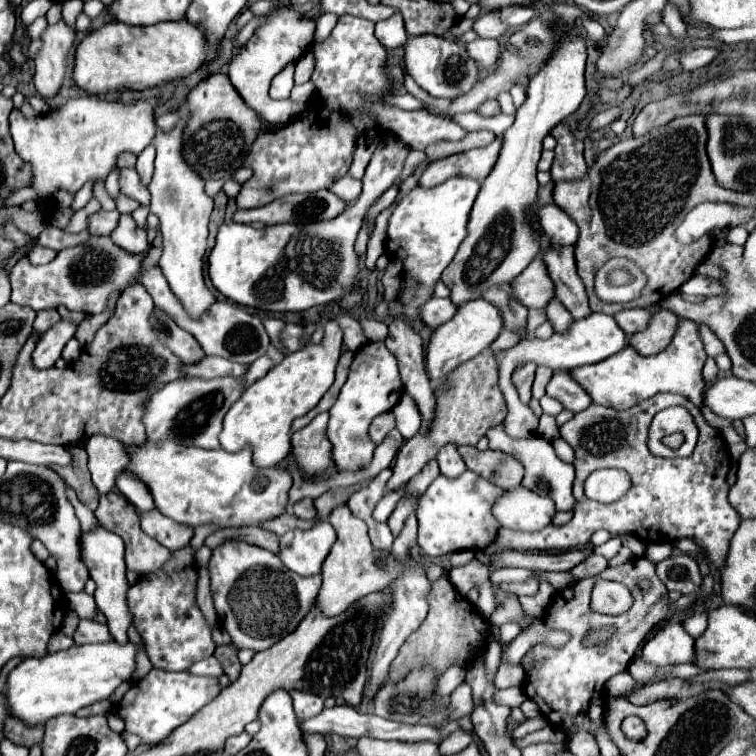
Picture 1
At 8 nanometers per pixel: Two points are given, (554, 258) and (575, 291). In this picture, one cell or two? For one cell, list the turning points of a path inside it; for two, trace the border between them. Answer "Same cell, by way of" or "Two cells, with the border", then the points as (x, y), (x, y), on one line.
Same cell, by way of (564, 274)

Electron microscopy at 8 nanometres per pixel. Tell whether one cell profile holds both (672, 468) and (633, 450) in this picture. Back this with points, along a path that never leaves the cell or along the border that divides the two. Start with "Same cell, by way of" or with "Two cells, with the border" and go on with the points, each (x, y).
Same cell, by way of (654, 482), (641, 481)

